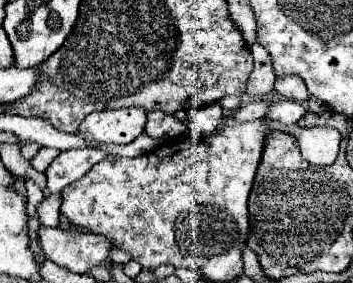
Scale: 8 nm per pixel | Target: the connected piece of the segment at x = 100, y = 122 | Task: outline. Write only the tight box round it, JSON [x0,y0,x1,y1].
[78,109,146,145]

